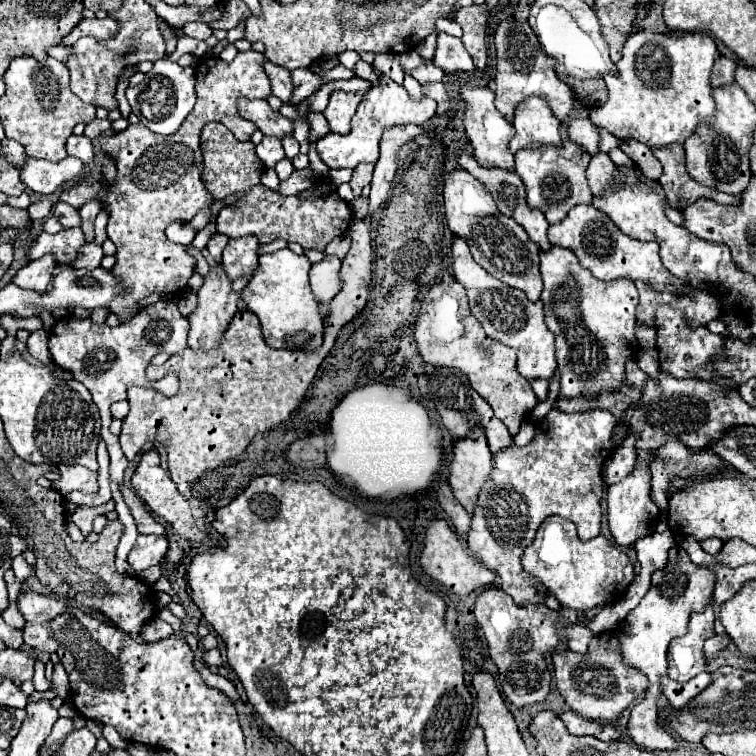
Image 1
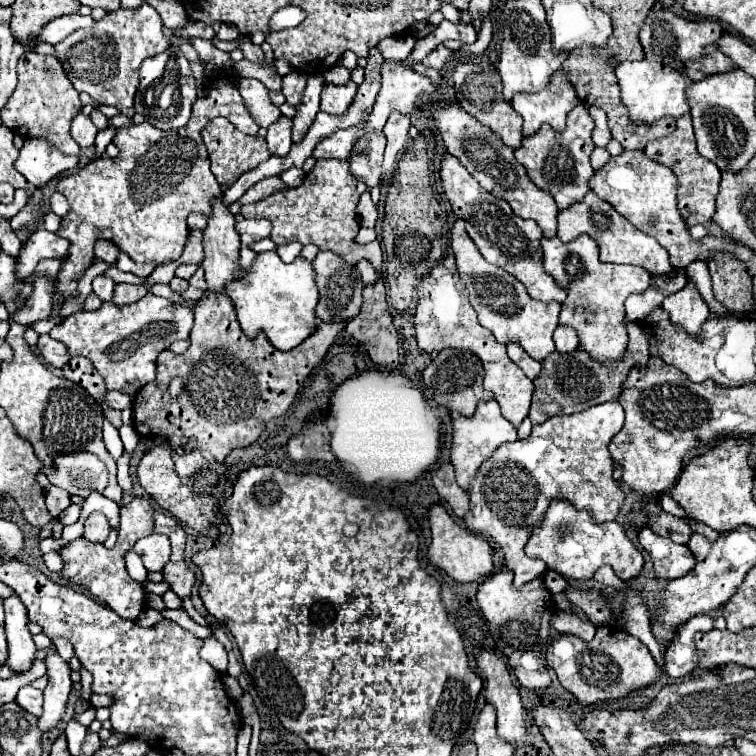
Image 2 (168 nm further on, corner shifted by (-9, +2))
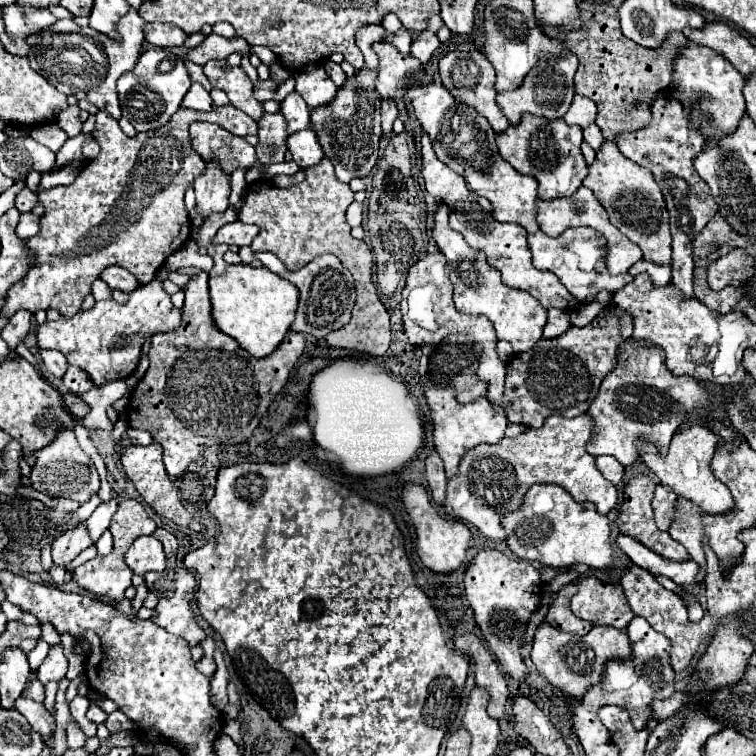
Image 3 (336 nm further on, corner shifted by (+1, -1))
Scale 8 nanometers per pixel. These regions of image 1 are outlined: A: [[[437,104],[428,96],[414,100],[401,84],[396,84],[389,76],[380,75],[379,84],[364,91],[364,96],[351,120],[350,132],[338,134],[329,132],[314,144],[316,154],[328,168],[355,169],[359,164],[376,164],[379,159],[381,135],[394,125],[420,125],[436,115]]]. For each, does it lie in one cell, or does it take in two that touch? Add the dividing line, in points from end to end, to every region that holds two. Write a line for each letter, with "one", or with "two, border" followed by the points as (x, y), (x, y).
A: one

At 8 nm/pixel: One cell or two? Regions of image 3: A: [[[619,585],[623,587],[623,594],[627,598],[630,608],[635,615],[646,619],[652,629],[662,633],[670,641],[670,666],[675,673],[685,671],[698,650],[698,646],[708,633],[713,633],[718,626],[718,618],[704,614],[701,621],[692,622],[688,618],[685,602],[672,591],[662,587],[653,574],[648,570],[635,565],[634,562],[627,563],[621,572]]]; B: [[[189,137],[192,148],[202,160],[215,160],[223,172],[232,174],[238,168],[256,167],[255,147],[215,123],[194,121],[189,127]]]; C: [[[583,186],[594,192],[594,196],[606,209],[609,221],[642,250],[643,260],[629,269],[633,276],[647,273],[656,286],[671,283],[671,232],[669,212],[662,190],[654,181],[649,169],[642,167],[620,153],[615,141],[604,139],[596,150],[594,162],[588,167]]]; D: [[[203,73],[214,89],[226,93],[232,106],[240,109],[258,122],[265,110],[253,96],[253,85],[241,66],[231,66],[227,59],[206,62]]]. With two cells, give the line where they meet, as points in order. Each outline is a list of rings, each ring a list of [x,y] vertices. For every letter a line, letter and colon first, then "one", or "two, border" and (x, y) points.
A: one
B: one
C: two, border (643, 260), (651, 260), (658, 264), (670, 264)
D: one

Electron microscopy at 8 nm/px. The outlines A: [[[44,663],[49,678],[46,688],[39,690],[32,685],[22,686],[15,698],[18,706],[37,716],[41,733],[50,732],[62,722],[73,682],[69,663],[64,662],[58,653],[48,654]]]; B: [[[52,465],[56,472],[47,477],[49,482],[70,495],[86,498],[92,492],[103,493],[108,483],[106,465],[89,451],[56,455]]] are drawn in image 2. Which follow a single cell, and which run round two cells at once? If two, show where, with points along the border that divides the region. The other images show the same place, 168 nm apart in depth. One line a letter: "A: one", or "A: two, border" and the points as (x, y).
A: two, border (43, 690), (41, 713), (38, 717)
B: one

